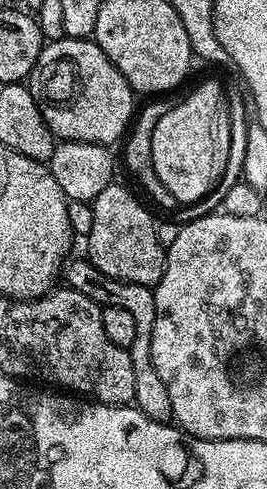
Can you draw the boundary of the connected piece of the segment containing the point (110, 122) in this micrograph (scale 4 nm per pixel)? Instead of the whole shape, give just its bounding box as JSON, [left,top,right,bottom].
[29,39,136,144]

